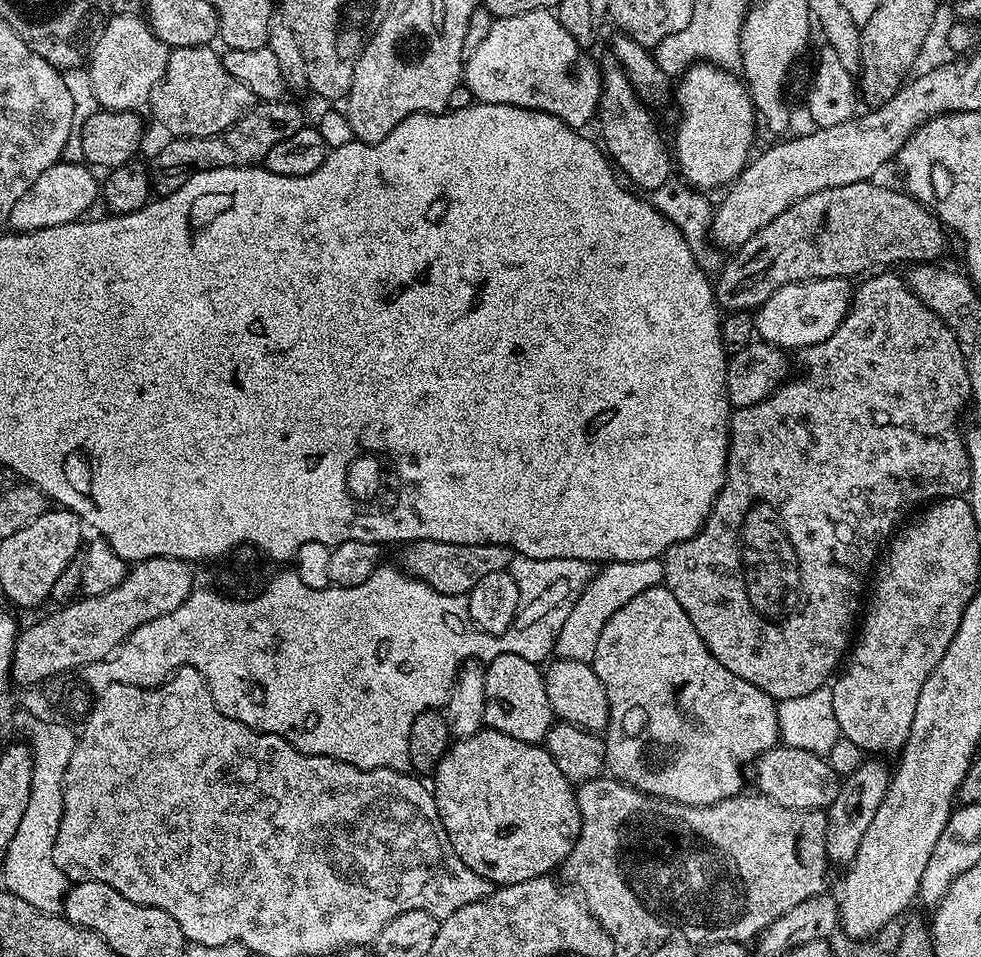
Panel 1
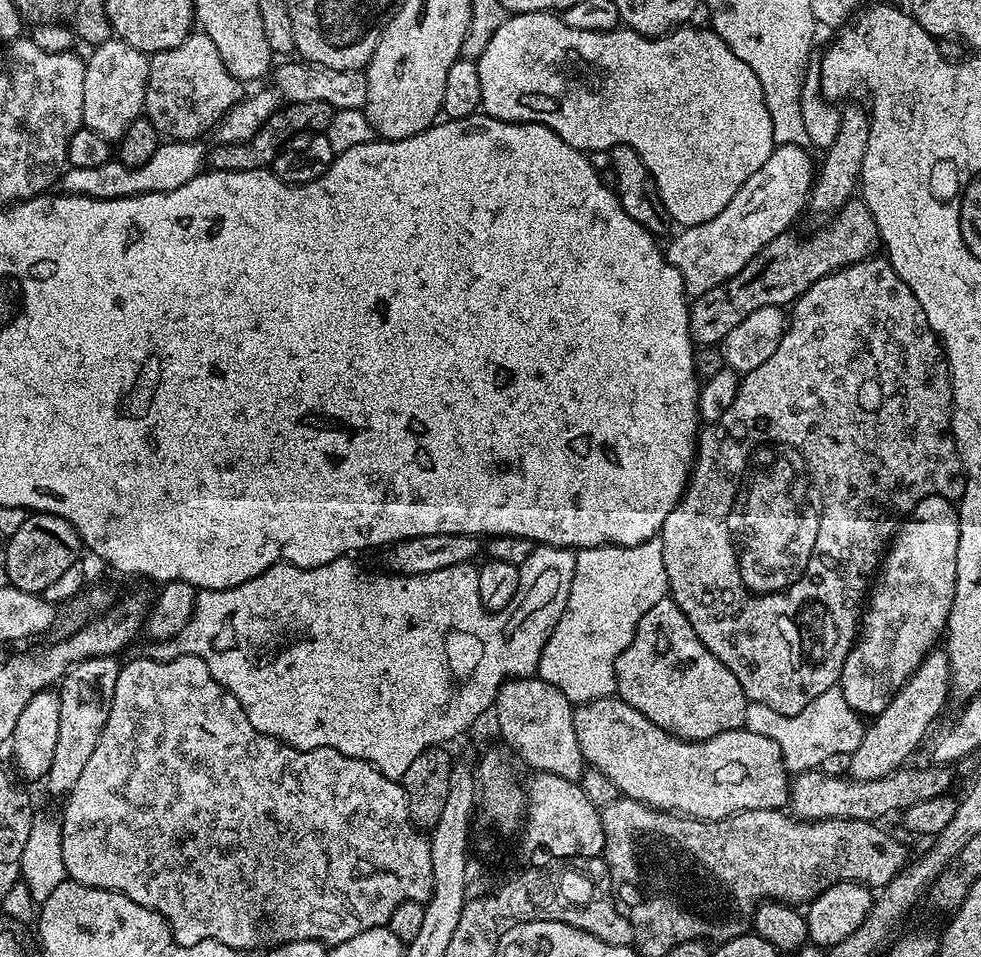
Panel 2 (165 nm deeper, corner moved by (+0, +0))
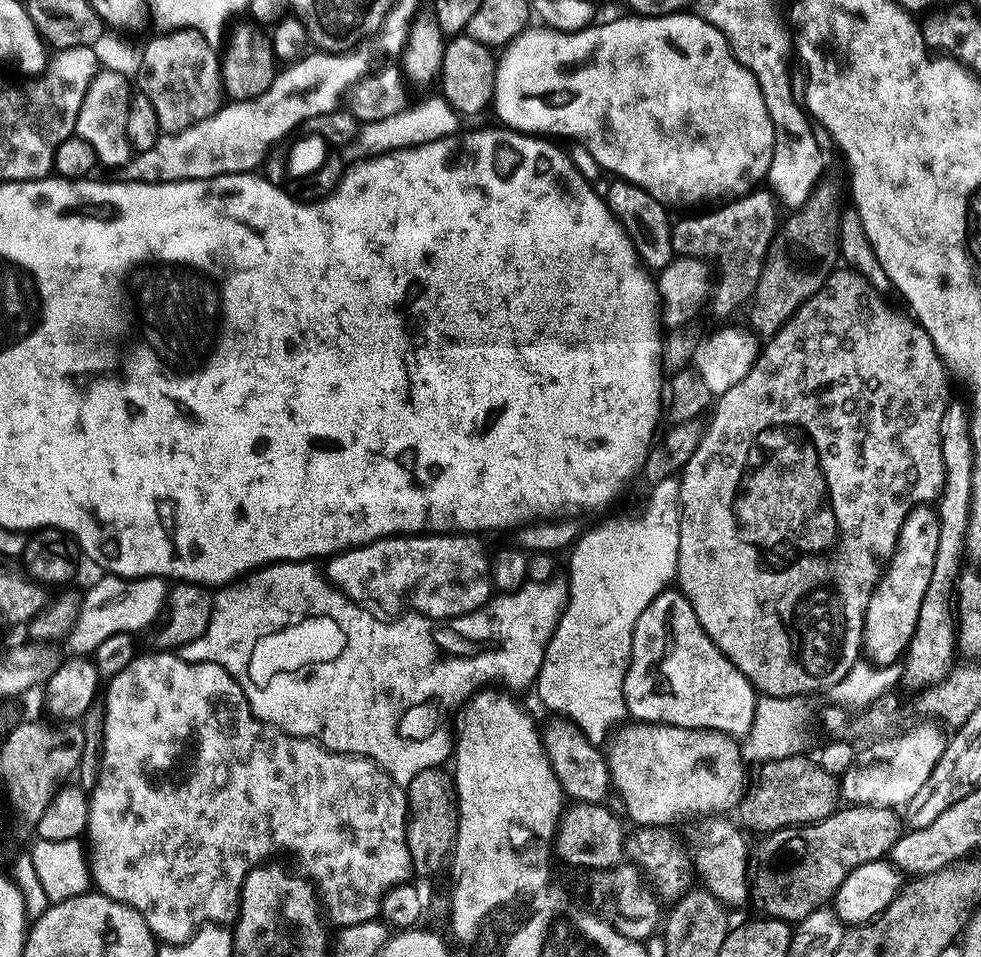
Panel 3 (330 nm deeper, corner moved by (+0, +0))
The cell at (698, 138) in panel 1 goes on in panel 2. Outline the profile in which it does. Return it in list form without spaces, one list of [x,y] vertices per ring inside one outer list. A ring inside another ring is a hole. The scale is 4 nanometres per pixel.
[[[517,12],[509,15],[502,26],[498,26],[494,38],[486,45],[486,50],[475,61],[479,85],[481,87],[481,104],[487,115],[498,118],[499,120],[508,120],[512,124],[541,124],[554,134],[558,134],[570,146],[574,146],[580,152],[593,154],[592,152],[604,152],[617,148],[619,144],[630,146],[642,158],[646,170],[654,178],[658,186],[658,194],[662,198],[662,206],[666,206],[669,217],[676,220],[680,226],[689,228],[702,222],[710,222],[714,214],[721,210],[726,210],[726,202],[738,194],[742,182],[754,174],[754,170],[759,170],[762,162],[770,158],[772,151],[777,148],[774,142],[774,125],[770,123],[770,110],[766,110],[766,98],[762,94],[762,86],[758,86],[758,77],[734,50],[722,42],[722,38],[711,27],[688,28],[692,26],[681,26],[673,28],[671,32],[664,33],[663,36],[643,36],[641,32],[635,32],[634,29],[627,26],[612,28],[608,32],[591,32],[590,30],[571,29],[570,26],[559,15],[551,12]]]

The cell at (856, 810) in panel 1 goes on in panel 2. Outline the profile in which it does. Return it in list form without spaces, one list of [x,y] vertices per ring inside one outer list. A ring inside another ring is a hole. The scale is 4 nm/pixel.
[[[947,651],[929,652],[902,690],[894,694],[890,706],[886,706],[886,710],[879,712],[865,727],[858,748],[847,757],[847,775],[853,780],[877,780],[905,767],[909,763],[908,755],[923,742],[928,727],[939,718],[944,703],[950,700],[951,678]]]

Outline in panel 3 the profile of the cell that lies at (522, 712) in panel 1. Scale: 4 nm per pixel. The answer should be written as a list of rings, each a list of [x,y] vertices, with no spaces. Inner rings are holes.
[[[552,718],[548,725],[543,725],[542,735],[550,766],[564,790],[565,797],[578,804],[603,805],[613,791],[607,755],[597,745],[591,744],[576,724],[563,718]]]

